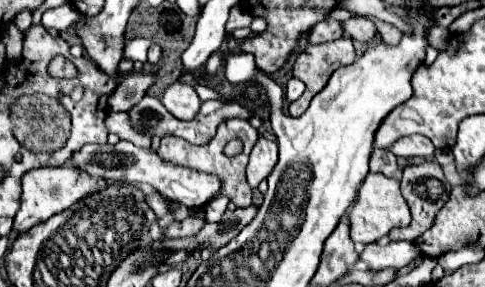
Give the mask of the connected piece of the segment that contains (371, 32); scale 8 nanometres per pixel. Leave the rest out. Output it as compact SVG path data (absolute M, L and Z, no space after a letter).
M366 17L348 19L342 25L344 25L344 35L350 37L350 39L354 39L356 43L368 43L370 45L372 41L376 41L378 31L376 31L374 23L370 19L366 19Z

